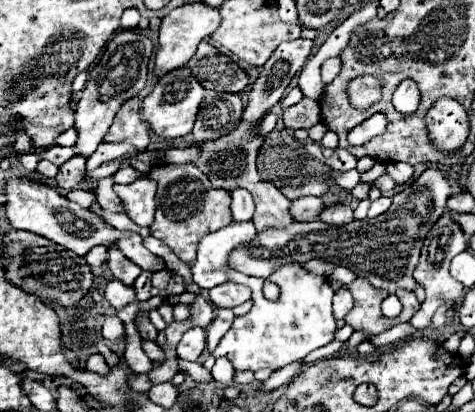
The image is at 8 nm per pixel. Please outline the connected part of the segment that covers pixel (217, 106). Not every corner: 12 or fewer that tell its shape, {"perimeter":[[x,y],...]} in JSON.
{"perimeter":[[210,92],[194,142],[218,140],[242,122],[240,94]]}

